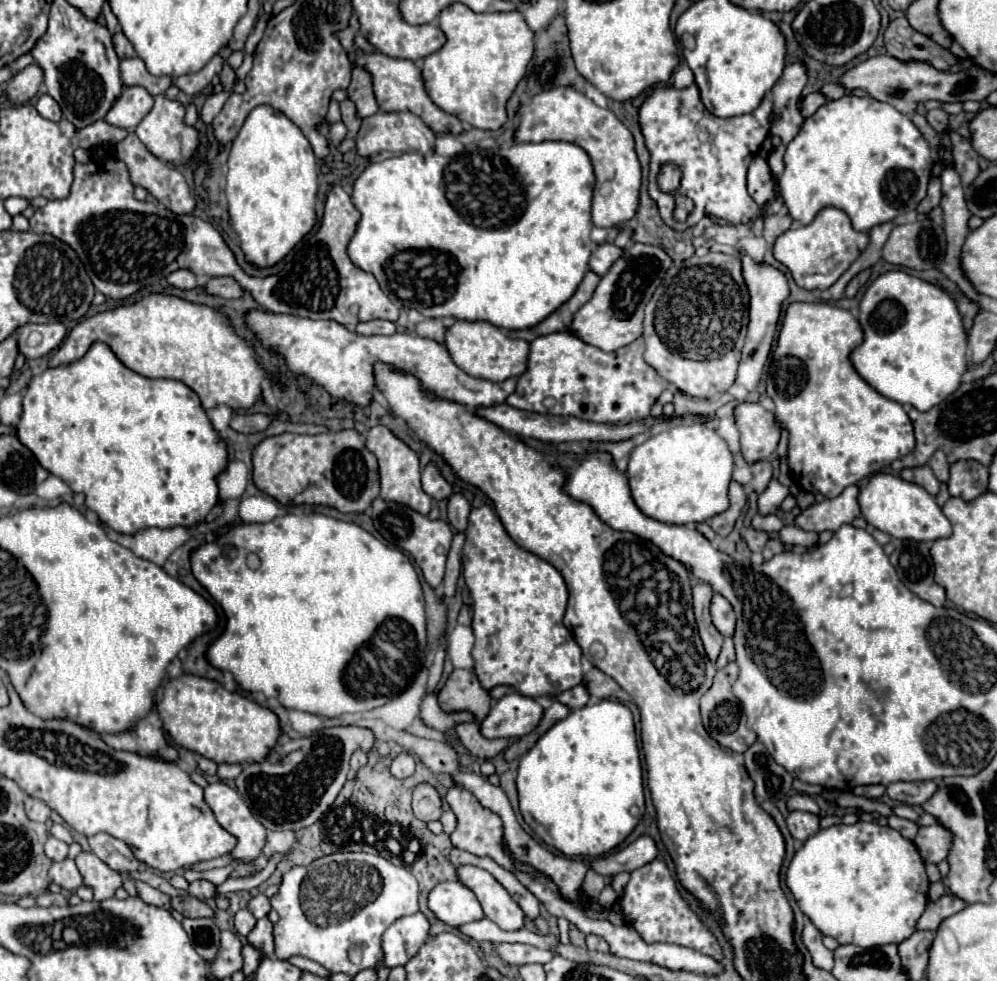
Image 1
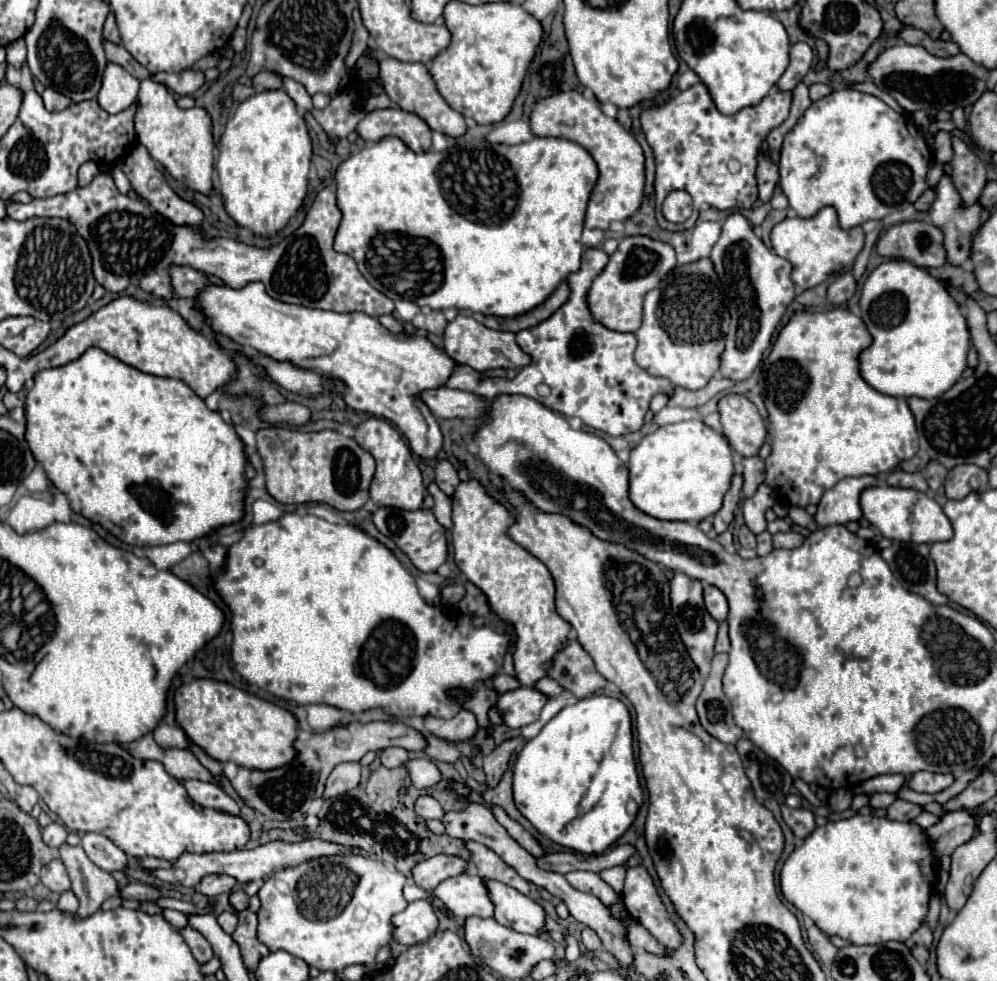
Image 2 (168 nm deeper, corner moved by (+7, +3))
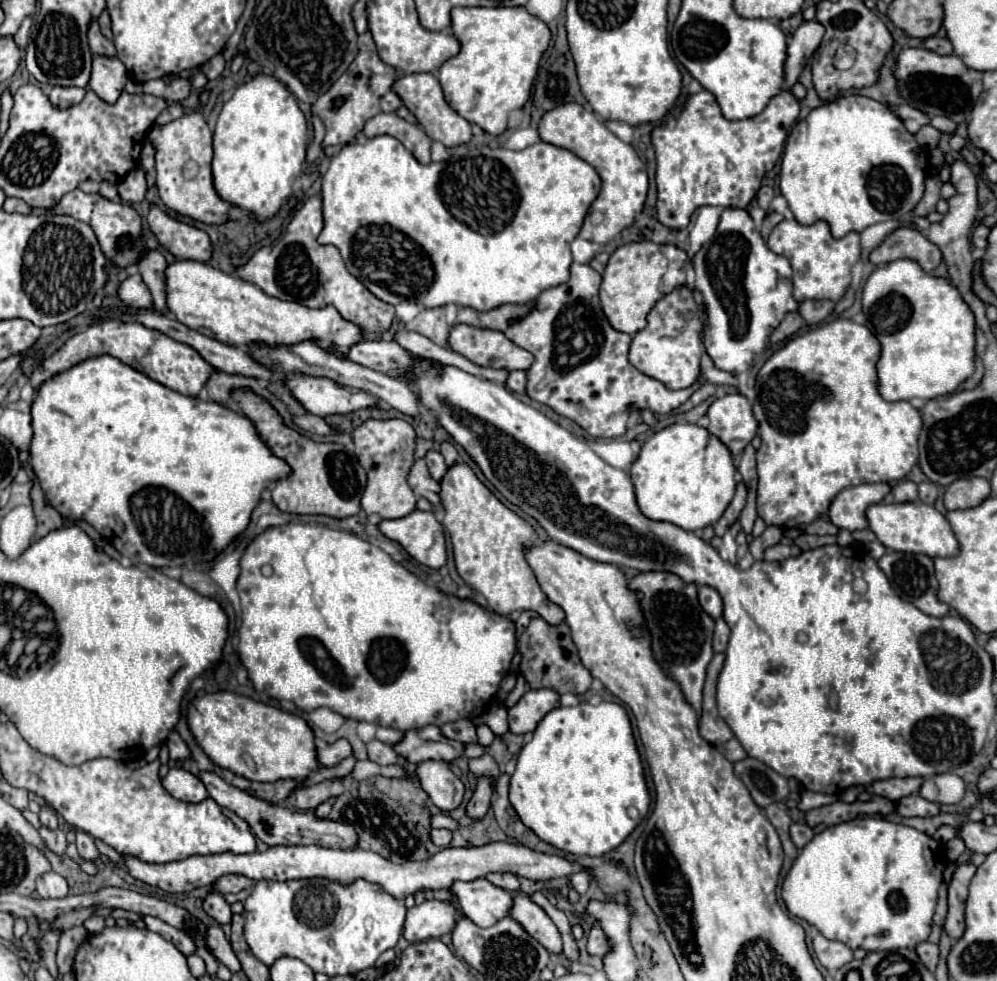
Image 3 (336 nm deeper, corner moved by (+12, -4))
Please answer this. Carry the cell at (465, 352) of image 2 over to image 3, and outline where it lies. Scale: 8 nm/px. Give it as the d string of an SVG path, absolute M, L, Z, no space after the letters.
M460 323L452 327L448 343L450 349L482 367L526 371L534 363L534 355L512 343L502 331L480 329Z

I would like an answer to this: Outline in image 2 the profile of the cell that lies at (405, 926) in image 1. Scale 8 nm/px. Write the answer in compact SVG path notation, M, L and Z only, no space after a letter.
M417 900L411 902L403 912L391 918L393 940L397 944L413 946L425 942L437 930L437 914L429 902Z

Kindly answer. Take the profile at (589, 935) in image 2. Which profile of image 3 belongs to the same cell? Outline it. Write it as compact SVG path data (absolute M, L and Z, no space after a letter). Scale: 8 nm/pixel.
M594 925L588 937L588 953L592 955L606 955L610 951L610 941L606 939L600 925Z

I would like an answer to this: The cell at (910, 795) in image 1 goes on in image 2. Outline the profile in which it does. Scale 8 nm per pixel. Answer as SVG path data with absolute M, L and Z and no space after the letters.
M915 772L913 776L907 778L905 786L915 790L915 792L925 792L925 794L937 794L953 784L953 776L945 774L933 774L933 772Z

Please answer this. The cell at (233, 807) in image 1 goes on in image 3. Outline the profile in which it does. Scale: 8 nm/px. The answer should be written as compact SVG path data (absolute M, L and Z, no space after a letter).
M172 767L166 777L162 777L162 787L176 799L188 801L188 803L198 803L200 799L206 799L206 787L204 783L190 771L186 769L176 769Z

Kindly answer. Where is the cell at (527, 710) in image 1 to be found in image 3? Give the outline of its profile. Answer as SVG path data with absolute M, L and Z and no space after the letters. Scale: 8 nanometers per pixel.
M530 689L524 697L508 709L510 731L524 735L536 729L540 719L558 705L560 695L554 689Z

